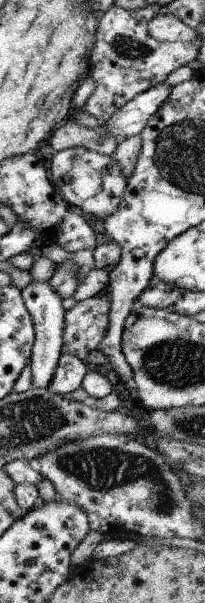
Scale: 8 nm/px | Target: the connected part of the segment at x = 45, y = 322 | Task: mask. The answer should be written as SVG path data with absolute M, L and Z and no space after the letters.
M31 281L27 287L20 290L24 307L32 320L34 339L31 347L29 365L31 369L31 385L32 388L46 389L52 372L56 367L56 362L61 356L61 333L63 328L63 315L61 299L58 294L47 283L35 283Z

